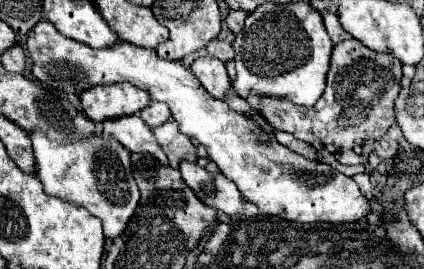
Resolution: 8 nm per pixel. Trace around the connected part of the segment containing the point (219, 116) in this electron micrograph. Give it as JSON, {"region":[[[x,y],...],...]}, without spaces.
{"region":[[[41,20],[29,32],[27,50],[33,62],[33,76],[49,88],[65,94],[81,94],[101,84],[131,82],[133,86],[147,90],[155,102],[165,102],[171,108],[181,132],[203,144],[207,148],[207,156],[229,180],[237,184],[243,198],[267,214],[301,224],[341,224],[361,220],[371,210],[369,200],[361,194],[353,178],[337,172],[329,164],[307,160],[281,146],[273,136],[261,132],[249,116],[231,110],[225,100],[211,98],[189,68],[181,62],[159,58],[151,48],[117,42],[117,46],[93,50],[91,46],[57,32],[51,22]]]}

